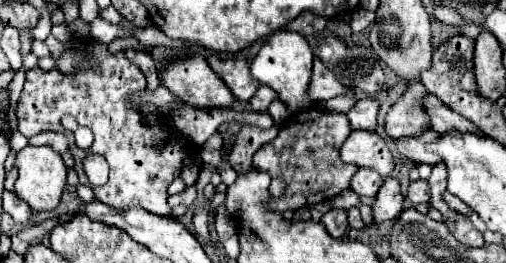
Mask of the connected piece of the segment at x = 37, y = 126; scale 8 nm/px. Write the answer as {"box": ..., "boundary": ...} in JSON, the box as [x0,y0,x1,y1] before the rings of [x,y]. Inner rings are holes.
{"box":[16,38,188,216],"boundary":[[[86,38],[82,40],[82,50],[76,52],[76,58],[96,58],[96,66],[94,68],[82,68],[80,72],[74,72],[74,74],[60,74],[58,70],[50,70],[50,72],[44,72],[40,68],[32,68],[26,72],[26,82],[24,82],[24,88],[22,88],[22,94],[20,94],[20,100],[18,100],[18,108],[16,108],[16,114],[18,114],[18,132],[24,134],[26,138],[42,132],[42,130],[52,130],[52,132],[62,132],[66,138],[68,138],[68,150],[72,152],[74,156],[74,170],[78,172],[78,178],[80,178],[80,184],[88,186],[94,190],[94,196],[114,208],[126,208],[126,206],[140,206],[152,214],[158,214],[158,216],[172,216],[172,208],[168,204],[168,186],[170,182],[180,174],[182,170],[182,158],[188,154],[188,142],[182,138],[182,134],[178,134],[174,128],[160,128],[160,126],[146,126],[138,114],[136,108],[126,108],[126,98],[132,90],[144,90],[146,88],[146,78],[144,74],[140,72],[140,68],[136,64],[132,64],[124,52],[118,52],[118,54],[108,54],[108,44],[100,44],[96,42],[94,38]],[[64,114],[70,114],[76,118],[76,122],[80,126],[88,126],[92,132],[94,132],[94,144],[88,148],[88,150],[82,150],[76,146],[74,142],[74,132],[62,128],[60,124],[60,118]],[[88,152],[94,152],[94,154],[100,154],[106,158],[108,166],[110,166],[110,180],[108,184],[104,186],[92,186],[82,170],[82,160]]]}

